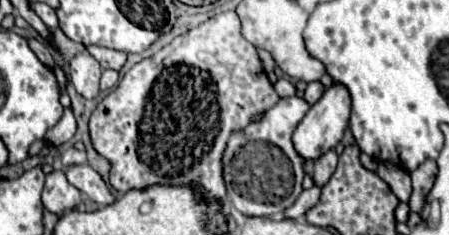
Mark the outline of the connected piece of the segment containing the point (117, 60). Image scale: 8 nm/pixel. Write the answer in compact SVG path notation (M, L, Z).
M85 46L85 50L101 64L103 70L107 70L107 68L121 70L121 66L127 60L125 52L117 52L117 50L109 50L109 48L101 48L101 46Z

